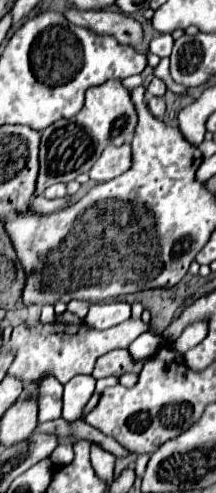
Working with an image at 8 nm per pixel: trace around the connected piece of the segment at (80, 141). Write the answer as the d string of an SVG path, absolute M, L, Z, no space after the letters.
M109 80L107 84L101 86L93 86L85 92L85 106L81 108L79 114L75 114L69 120L59 120L55 124L51 124L51 128L45 128L41 132L41 152L39 152L39 176L37 176L37 184L35 184L35 196L41 196L45 188L49 188L51 184L57 182L71 182L75 180L79 174L89 172L91 166L95 164L95 160L101 156L101 152L113 144L113 146L121 146L123 142L131 142L133 138L133 130L137 126L137 110L135 104L131 100L131 92L121 84L121 80Z

